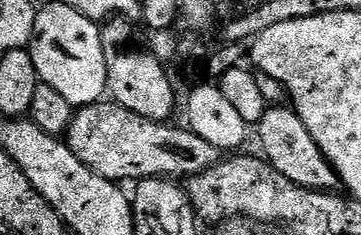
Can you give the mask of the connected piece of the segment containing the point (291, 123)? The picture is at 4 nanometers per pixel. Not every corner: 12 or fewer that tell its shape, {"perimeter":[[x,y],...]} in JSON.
{"perimeter":[[289,106],[256,124],[261,154],[311,191],[334,191],[336,170]]}

